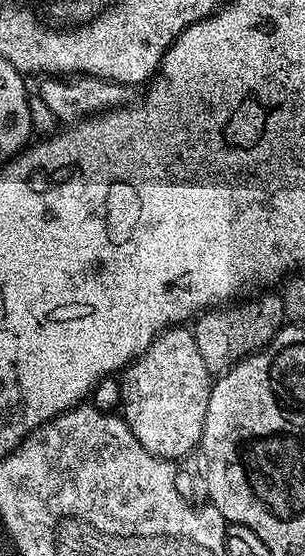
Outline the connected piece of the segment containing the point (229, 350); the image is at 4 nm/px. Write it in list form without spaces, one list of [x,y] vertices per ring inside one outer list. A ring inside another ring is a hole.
[[[279,293],[247,298],[240,300],[245,302],[237,301],[223,308],[209,308],[197,314],[194,319],[191,331],[198,344],[198,353],[202,355],[208,373],[213,376],[229,373],[242,359],[268,345],[274,335],[286,325],[284,300]],[[236,304],[237,306],[232,306]]]

